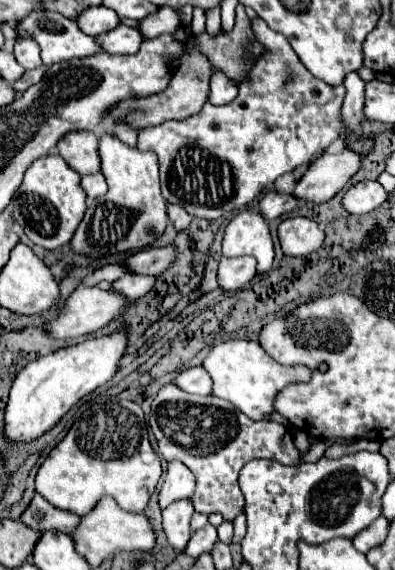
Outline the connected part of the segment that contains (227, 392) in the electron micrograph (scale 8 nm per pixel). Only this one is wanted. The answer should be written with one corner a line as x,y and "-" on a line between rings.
230,339
226,343
218,343
208,353
202,367
214,379
214,395
230,401
236,409
240,409
254,421
268,421
270,415
276,413
274,403
284,387
292,383
308,383
312,377
312,371
306,365
282,365
272,359
260,343
244,339

